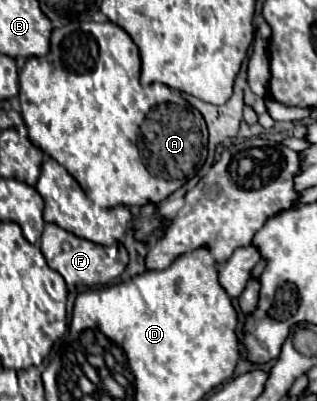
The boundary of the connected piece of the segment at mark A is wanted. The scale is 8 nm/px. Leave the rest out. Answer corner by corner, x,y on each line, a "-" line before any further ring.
88,21
88,23
70,23
70,25
64,25
60,29
54,29
52,39
50,39
50,47
52,49
50,49
48,55
26,59
26,65
20,71
22,119
24,119
26,127
28,127
30,141
34,145
38,145
44,153
48,153
52,159
56,159
80,183
80,187
84,189
84,193
88,195
88,199
96,207
116,207
116,205
126,205
126,207
138,205
140,207
144,203
148,203
148,201
160,203
170,193
174,193
178,187
182,187
190,177
194,177
194,165
198,165
198,169
202,167
202,147
204,147
204,143
202,143
202,129
200,129
202,119
200,119
198,111
196,111
196,115
190,115
190,113
182,115
182,97
178,97
178,91
172,91
170,87
160,85
160,83
154,83
150,87
142,87
140,85
140,81
138,81
140,79
140,55
138,55
138,47
134,45
134,41
130,39
130,35
122,27
118,27
118,25
110,23
110,21
104,21
104,23
94,23
94,21

